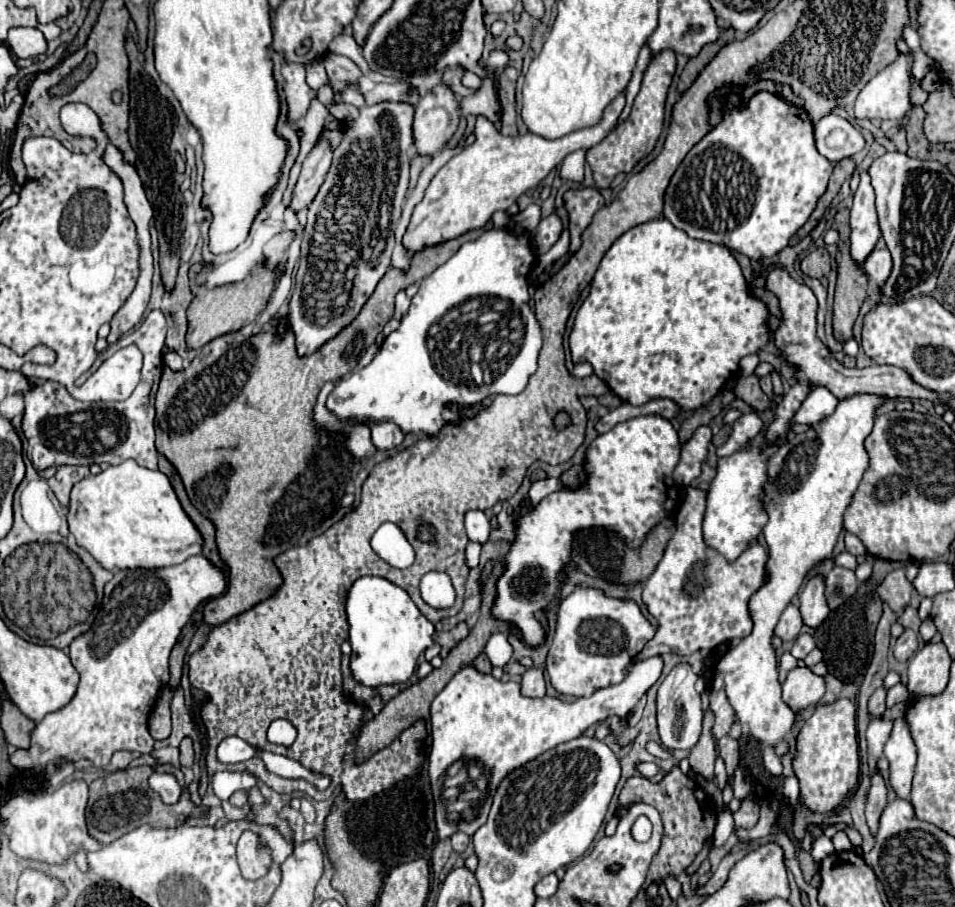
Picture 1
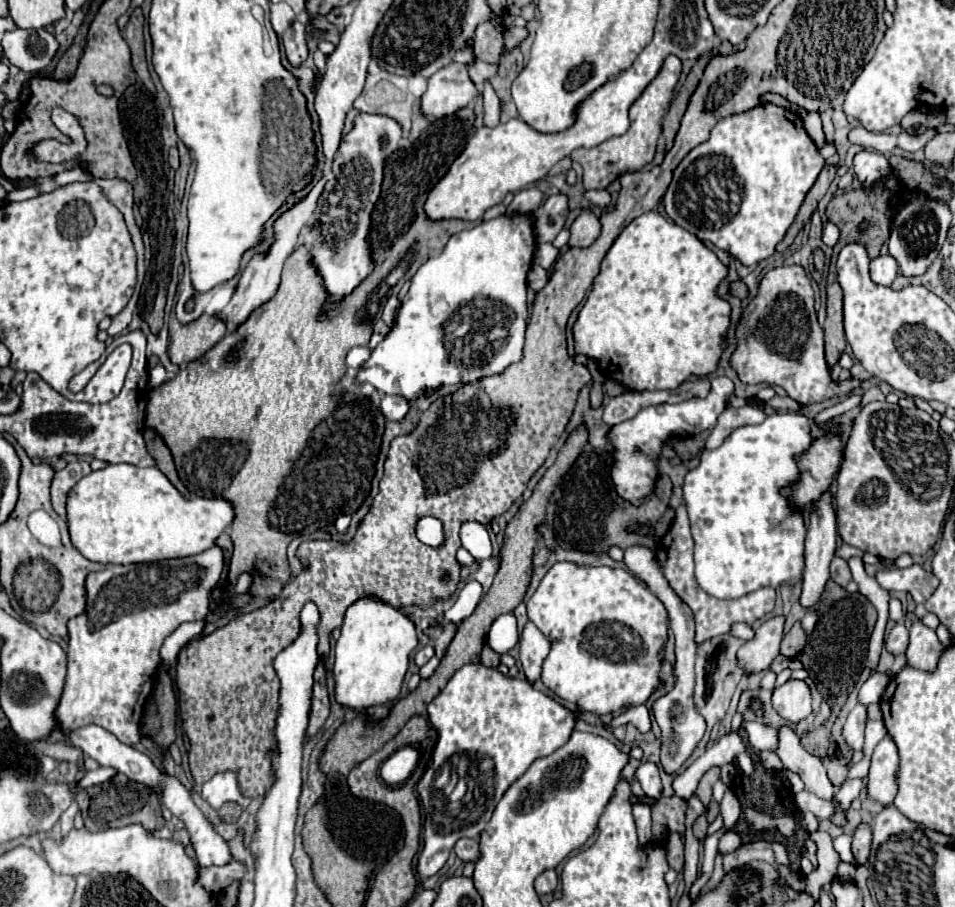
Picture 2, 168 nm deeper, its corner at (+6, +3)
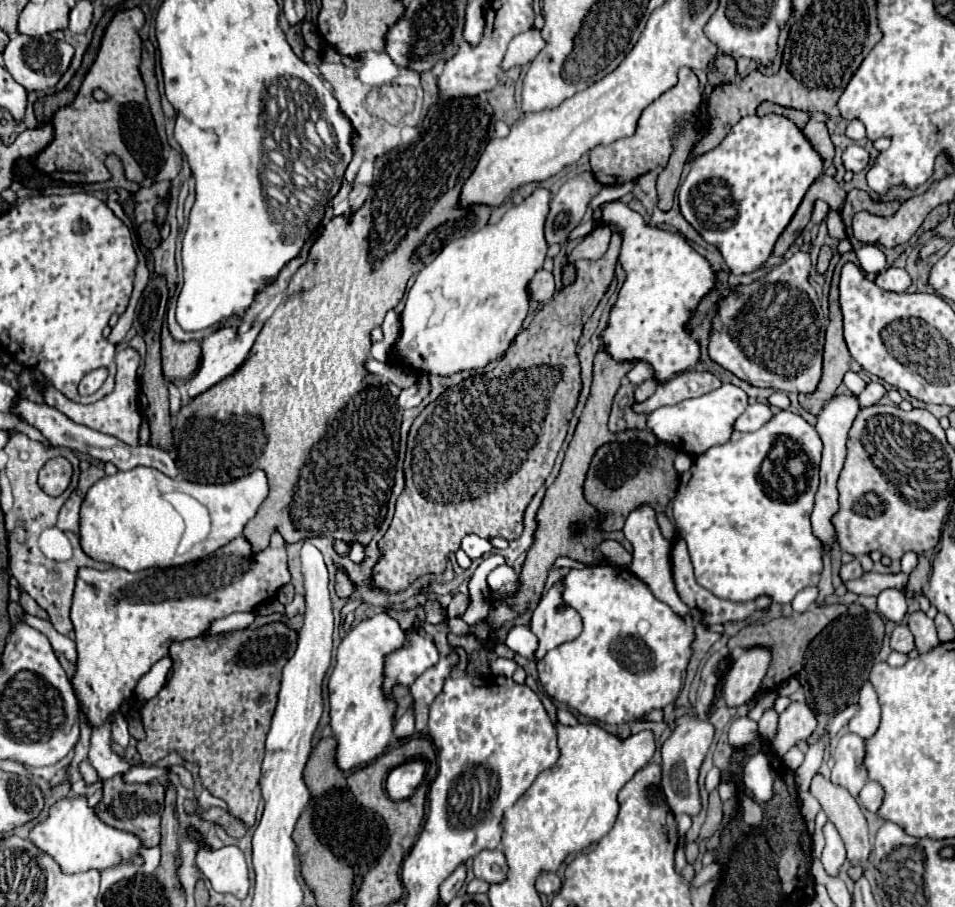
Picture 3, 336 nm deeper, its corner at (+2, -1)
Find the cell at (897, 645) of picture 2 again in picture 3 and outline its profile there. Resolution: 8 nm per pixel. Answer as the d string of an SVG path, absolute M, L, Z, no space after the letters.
M905 623L897 625L891 633L891 649L893 651L899 651L899 653L909 653L915 649L915 643L913 643L913 635L909 631L909 627Z

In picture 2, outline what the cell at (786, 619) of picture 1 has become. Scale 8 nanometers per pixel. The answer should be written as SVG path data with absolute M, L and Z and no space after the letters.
M781 615L765 621L763 625L756 625L755 637L745 641L745 645L737 651L737 663L747 675L753 675L771 667L773 659L779 655L783 625L785 625L785 619Z

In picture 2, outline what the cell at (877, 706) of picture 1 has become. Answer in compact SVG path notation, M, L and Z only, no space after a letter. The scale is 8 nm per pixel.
M855 705L855 709L849 713L845 727L843 727L843 739L845 739L849 751L861 751L861 737L865 731L865 723L867 723L865 707Z

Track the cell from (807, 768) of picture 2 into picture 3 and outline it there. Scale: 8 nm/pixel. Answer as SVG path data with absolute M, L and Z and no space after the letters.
M817 773L817 775L813 777L813 781L811 781L811 793L813 793L813 797L821 803L823 811L825 811L827 817L829 817L829 821L835 823L835 827L837 827L837 831L839 831L843 843L845 843L847 857L857 863L857 865L853 865L853 867L849 869L849 875L857 881L857 879L863 875L865 863L867 863L867 859L869 859L869 855L871 855L871 843L869 843L867 821L865 821L865 815L863 815L861 807L857 805L857 801L849 795L849 791L847 791L845 787L839 787L839 785L831 783L823 773Z

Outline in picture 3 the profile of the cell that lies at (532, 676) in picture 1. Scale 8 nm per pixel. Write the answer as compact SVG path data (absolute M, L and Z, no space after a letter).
M555 583L549 593L539 601L537 609L531 617L531 631L539 639L539 647L535 651L535 661L541 661L549 649L555 649L563 643L575 641L583 627L581 619L569 607L559 609L561 605L561 585Z

